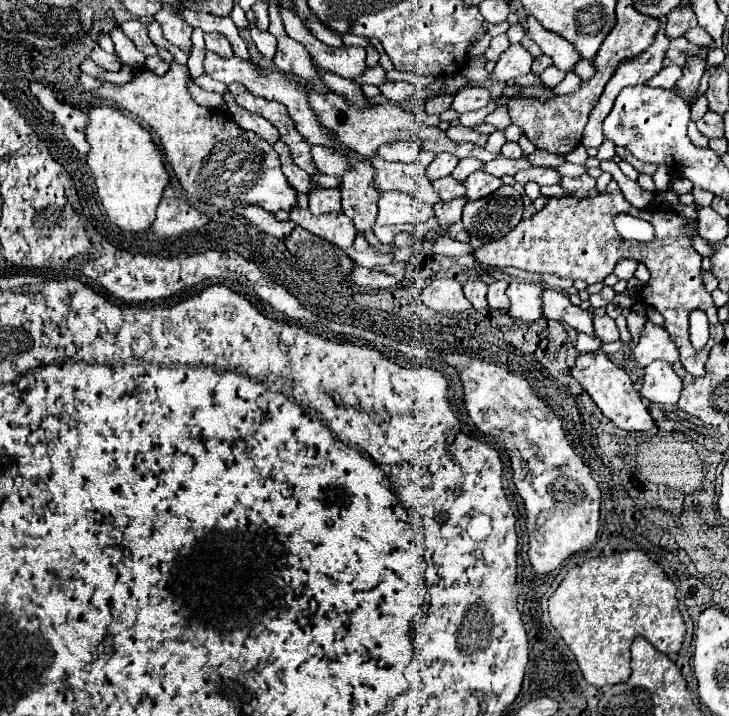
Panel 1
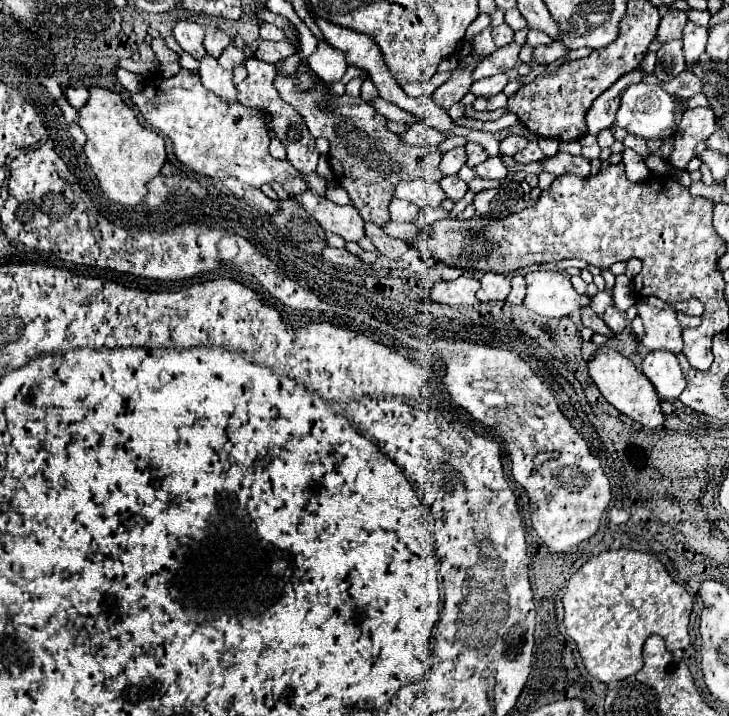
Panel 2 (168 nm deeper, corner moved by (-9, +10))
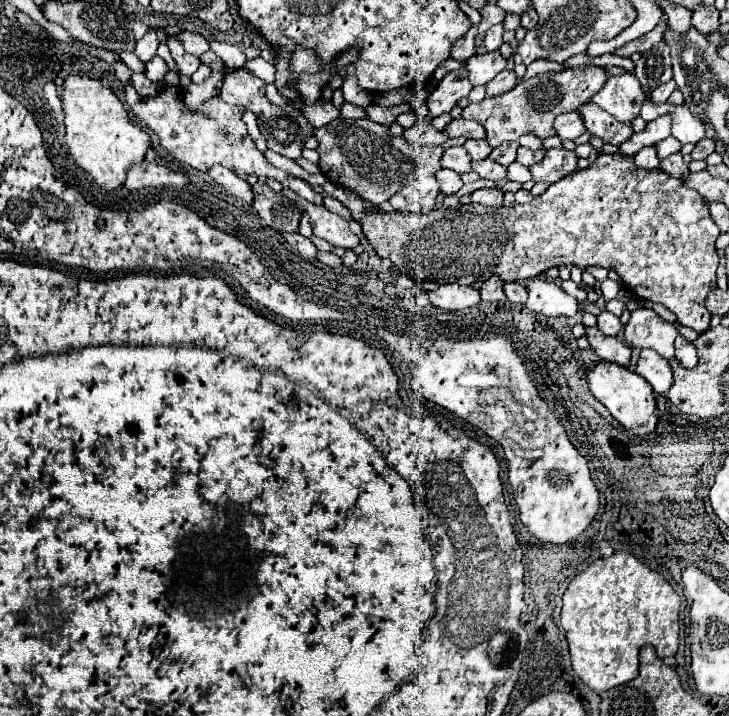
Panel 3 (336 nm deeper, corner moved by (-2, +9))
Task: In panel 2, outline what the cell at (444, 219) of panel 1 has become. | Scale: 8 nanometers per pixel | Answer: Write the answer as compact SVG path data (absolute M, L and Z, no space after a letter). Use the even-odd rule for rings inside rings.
M458 174L444 176L444 178L440 180L440 188L442 188L442 190L446 192L446 196L448 196L450 200L454 200L454 202L458 202L458 200L466 194L466 190L468 190L466 182L462 182L462 180L458 178Z

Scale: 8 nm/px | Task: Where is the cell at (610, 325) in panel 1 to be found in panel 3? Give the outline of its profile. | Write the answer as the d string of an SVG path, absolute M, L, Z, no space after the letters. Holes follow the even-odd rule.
M601 311L599 313L599 323L597 323L597 327L605 333L605 335L611 335L611 337L617 337L617 335L621 335L621 321L619 321L619 317L615 317L613 313L609 313L609 311Z

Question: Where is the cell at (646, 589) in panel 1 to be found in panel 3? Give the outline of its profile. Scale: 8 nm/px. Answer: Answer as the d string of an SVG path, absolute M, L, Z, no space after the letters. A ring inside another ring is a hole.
M617 551L607 559L593 561L583 573L579 573L569 583L563 595L563 609L559 619L561 627L567 631L565 637L569 641L571 663L575 673L593 691L603 693L611 687L617 687L637 677L637 659L639 659L639 649L643 645L651 643L661 659L675 655L679 647L679 607L681 599L673 591L673 587L665 581L665 577L649 569L635 555L627 551Z

